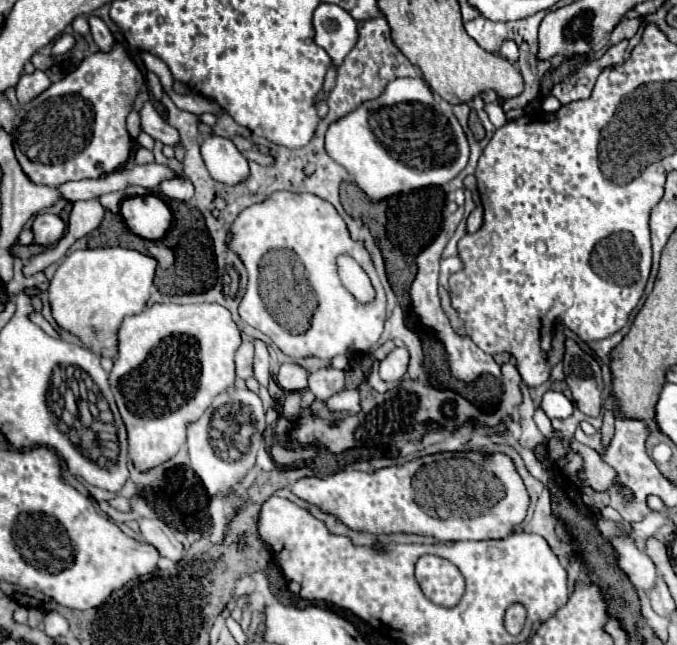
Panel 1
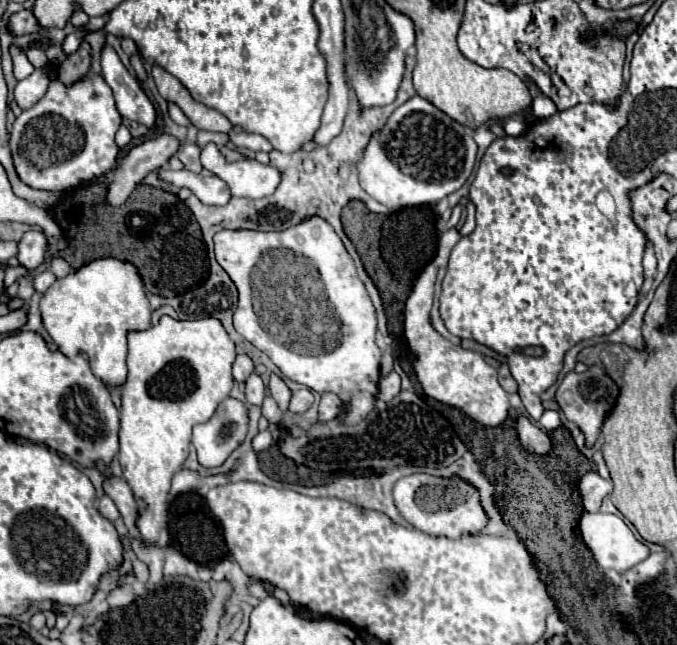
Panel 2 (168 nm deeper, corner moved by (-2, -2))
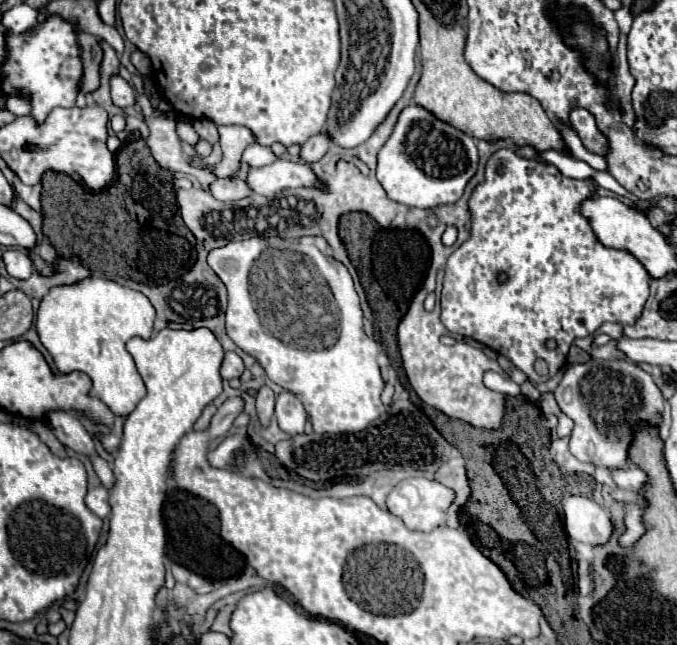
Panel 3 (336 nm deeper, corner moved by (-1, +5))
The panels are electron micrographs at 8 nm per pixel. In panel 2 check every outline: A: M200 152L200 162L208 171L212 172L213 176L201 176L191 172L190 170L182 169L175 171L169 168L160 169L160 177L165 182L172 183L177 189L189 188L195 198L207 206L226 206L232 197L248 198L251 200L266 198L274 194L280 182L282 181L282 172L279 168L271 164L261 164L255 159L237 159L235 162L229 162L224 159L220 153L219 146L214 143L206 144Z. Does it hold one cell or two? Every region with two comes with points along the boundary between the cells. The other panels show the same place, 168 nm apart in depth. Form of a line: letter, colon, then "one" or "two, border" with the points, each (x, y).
A: two, border (214, 175), (217, 175), (229, 187), (233, 196)

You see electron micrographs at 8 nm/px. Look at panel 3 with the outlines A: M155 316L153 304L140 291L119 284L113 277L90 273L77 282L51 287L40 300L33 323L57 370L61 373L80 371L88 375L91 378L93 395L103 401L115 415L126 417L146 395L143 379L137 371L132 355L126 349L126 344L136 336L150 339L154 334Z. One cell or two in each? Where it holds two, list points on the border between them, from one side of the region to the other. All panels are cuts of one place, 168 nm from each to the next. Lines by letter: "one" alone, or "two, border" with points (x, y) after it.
A: one

